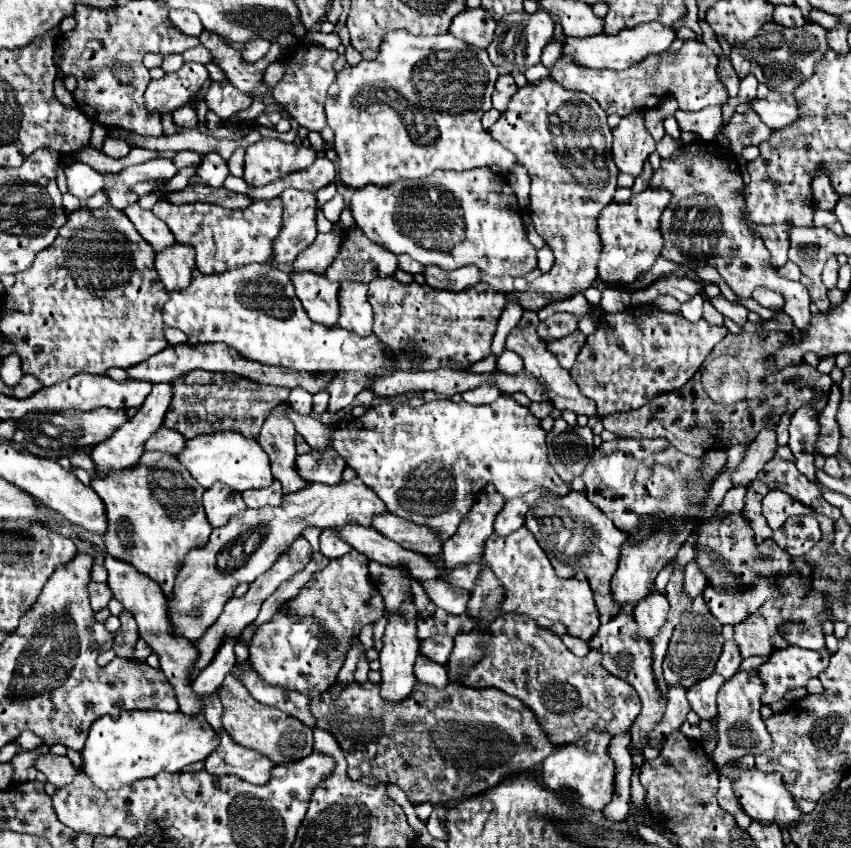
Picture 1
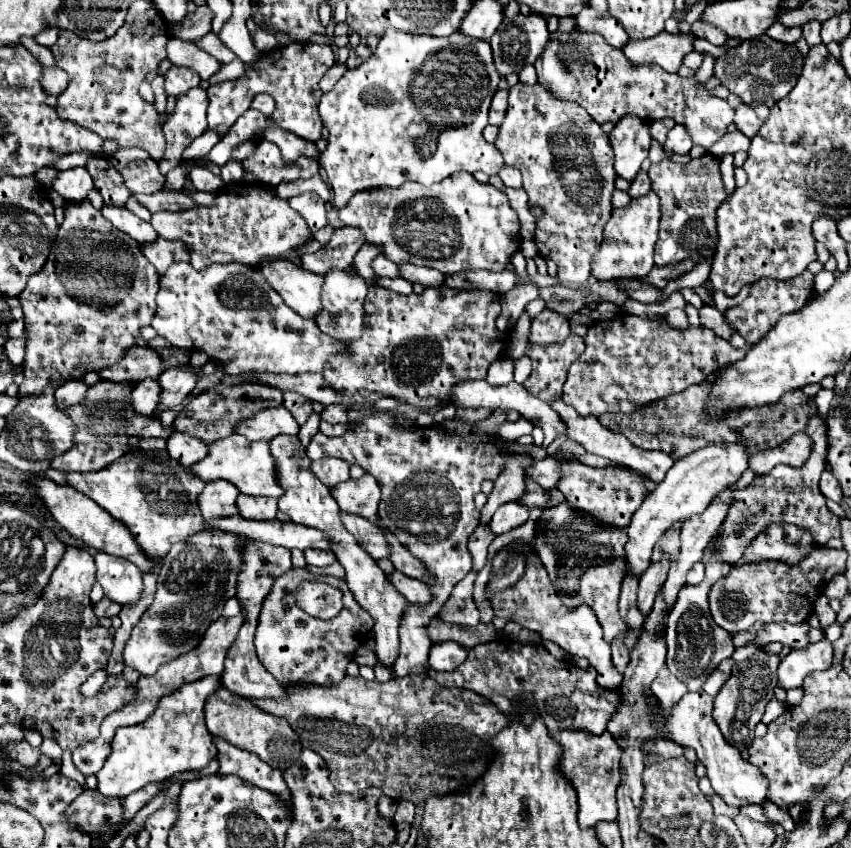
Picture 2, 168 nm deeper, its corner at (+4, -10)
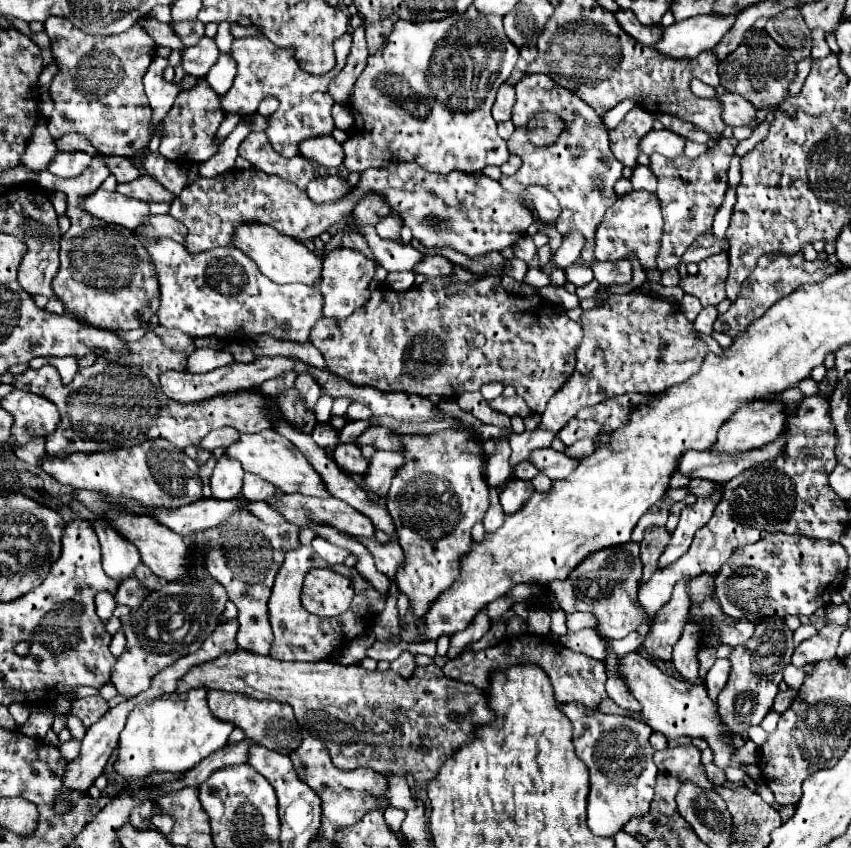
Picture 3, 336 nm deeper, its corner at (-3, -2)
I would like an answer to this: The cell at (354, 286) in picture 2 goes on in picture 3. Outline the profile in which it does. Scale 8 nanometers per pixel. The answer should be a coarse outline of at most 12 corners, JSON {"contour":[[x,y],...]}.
{"contour":[[339,248],[323,258],[323,316],[367,304],[375,262]]}

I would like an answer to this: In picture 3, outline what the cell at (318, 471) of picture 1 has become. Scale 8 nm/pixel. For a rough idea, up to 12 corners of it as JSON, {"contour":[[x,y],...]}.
{"contour":[[355,444],[333,450],[333,460],[347,472],[365,474],[369,460]]}

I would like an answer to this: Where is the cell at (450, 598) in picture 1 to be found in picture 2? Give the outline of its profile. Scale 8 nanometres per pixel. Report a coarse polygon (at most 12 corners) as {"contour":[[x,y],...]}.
{"contour":[[398,570],[388,580],[408,602],[428,604],[432,600],[428,586],[408,578]]}

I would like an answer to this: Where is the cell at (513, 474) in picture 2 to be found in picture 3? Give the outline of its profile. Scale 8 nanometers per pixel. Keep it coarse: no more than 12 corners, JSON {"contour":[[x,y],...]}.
{"contour":[[609,296],[583,312],[575,372],[509,464],[549,448],[581,408],[665,392],[711,350],[681,310]]}

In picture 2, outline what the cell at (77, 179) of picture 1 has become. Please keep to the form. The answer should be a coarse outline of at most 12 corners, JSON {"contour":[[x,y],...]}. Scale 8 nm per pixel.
{"contour":[[88,170],[58,172],[52,188],[66,202],[80,202],[94,188]]}

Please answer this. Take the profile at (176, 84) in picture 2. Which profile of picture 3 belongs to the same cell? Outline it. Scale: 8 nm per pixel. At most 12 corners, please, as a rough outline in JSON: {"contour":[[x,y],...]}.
{"contour":[[215,40],[183,50],[187,76],[203,78],[221,56]]}

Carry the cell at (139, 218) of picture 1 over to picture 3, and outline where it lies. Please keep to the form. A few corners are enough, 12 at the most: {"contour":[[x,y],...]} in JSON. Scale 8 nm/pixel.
{"contour":[[101,188],[83,210],[137,230],[149,218],[147,202]]}

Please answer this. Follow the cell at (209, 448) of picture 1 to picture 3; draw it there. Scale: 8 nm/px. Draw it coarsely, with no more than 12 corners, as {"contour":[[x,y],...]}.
{"contour":[[275,430],[225,448],[285,494],[329,496],[303,454]]}

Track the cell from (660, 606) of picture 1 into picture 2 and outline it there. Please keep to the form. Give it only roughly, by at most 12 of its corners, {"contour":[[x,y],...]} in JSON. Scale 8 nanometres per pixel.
{"contour":[[668,554],[650,564],[640,578],[638,608],[652,610],[668,574]]}

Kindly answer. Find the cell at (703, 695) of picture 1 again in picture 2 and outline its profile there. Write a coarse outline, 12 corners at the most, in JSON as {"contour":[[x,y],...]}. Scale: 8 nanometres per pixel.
{"contour":[[686,692],[660,736],[692,748],[712,788],[736,808],[762,804],[768,780]]}

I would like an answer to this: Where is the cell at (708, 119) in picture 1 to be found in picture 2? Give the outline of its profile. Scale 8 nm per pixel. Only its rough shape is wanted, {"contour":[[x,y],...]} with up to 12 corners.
{"contour":[[676,124],[664,142],[664,152],[688,154],[692,140],[684,126]]}

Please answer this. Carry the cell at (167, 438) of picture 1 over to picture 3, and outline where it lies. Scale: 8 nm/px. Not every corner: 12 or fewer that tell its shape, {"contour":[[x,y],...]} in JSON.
{"contour":[[219,428],[207,434],[197,446],[201,450],[227,448],[237,430]]}

